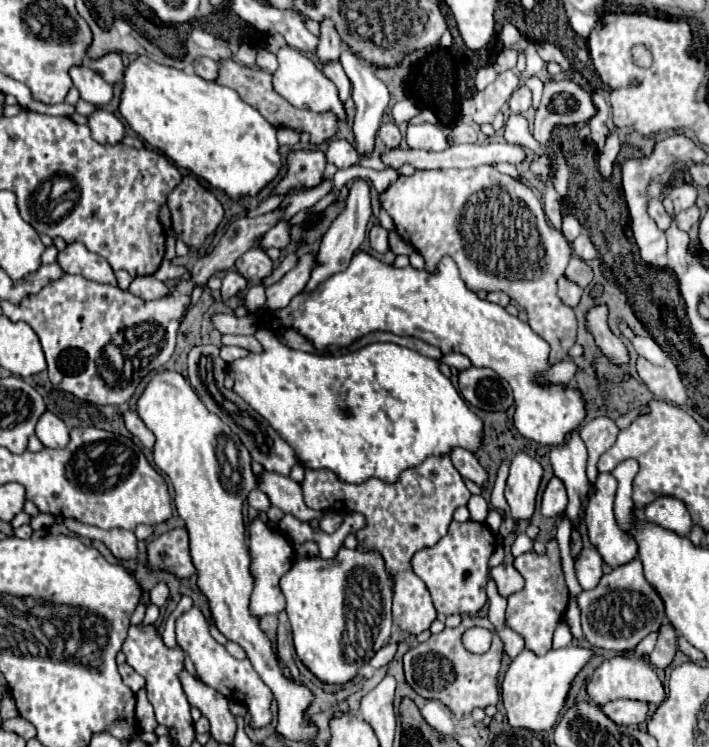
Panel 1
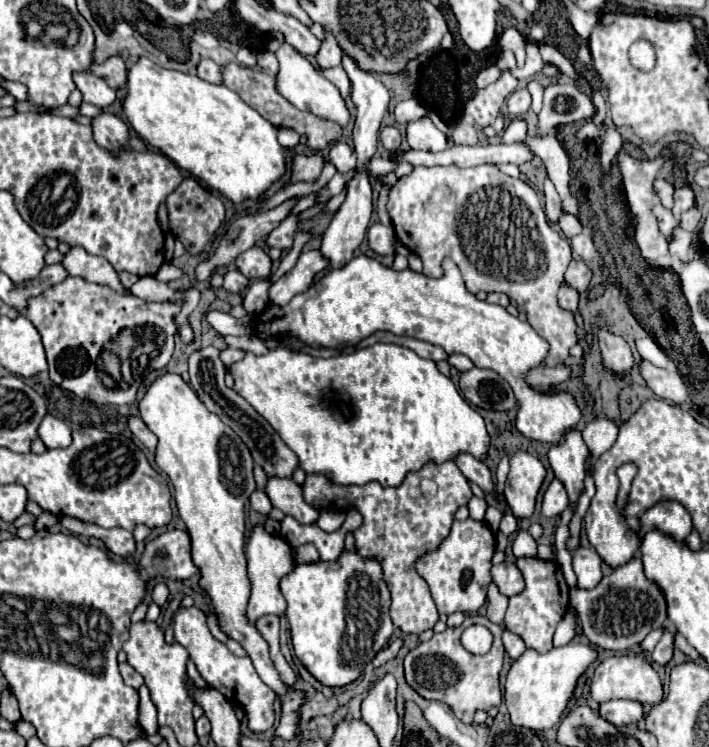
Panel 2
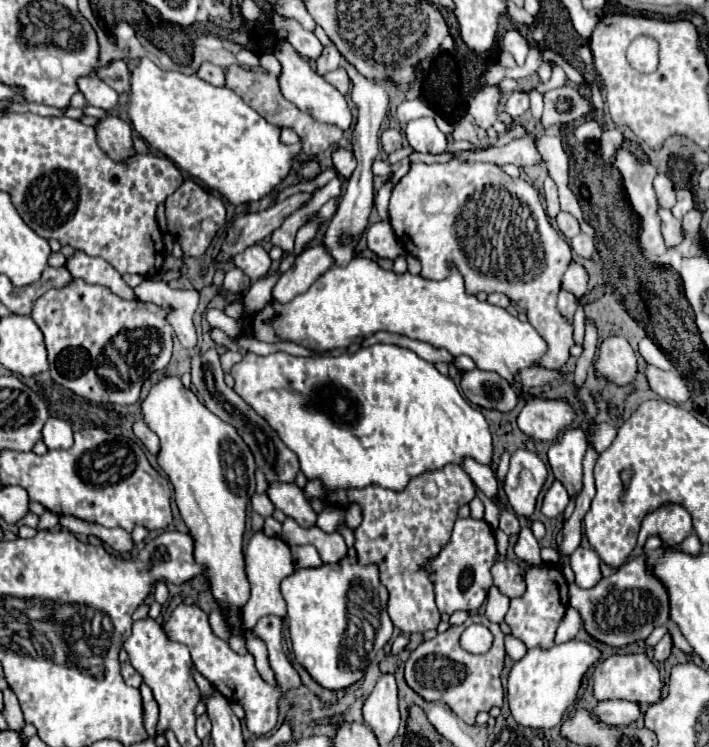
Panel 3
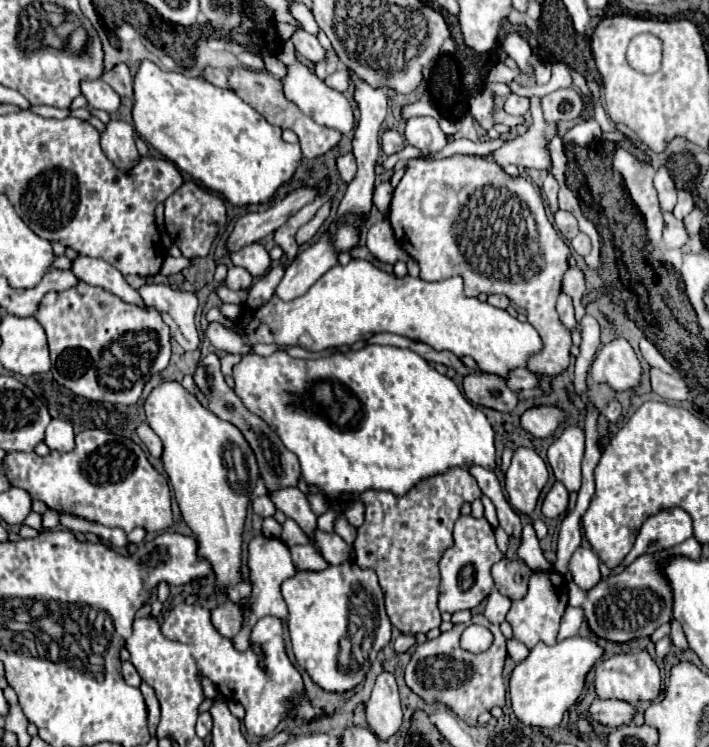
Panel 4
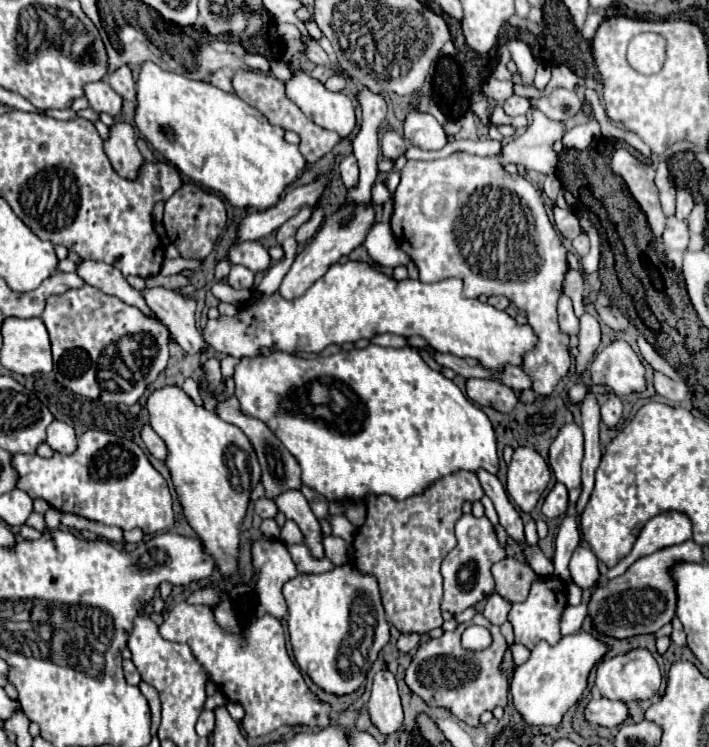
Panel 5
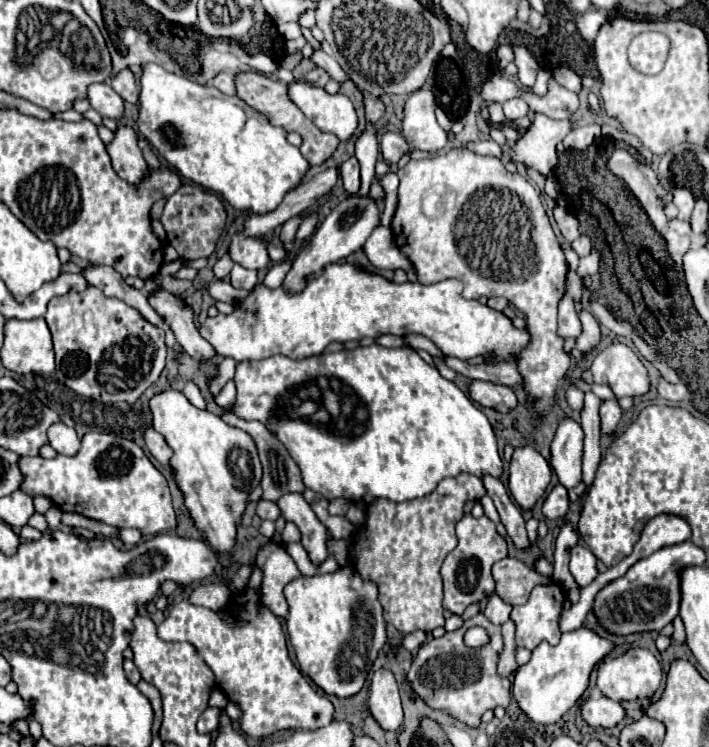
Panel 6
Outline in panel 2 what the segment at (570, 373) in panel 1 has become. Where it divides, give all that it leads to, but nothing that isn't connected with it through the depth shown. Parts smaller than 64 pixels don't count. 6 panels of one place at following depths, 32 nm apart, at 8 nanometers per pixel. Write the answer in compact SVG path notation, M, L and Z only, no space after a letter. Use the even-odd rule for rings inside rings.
M556 366L556 368L534 368L528 370L526 374L526 384L534 386L534 388L548 388L550 384L560 384L566 382L570 378L570 370L566 366Z

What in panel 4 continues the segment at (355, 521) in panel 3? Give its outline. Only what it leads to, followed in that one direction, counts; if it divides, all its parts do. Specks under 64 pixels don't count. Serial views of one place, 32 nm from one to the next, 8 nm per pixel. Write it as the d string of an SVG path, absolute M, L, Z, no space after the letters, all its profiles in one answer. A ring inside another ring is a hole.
M352 502L352 506L350 508L346 508L346 512L344 512L344 516L348 518L348 522L352 524L352 526L360 526L362 522L364 522L364 504L362 502Z

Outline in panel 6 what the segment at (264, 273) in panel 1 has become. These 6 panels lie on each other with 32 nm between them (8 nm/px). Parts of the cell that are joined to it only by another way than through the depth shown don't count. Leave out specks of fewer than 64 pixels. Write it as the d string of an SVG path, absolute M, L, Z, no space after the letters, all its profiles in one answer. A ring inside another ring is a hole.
M236 232L230 242L230 258L250 270L262 270L268 266L270 258L262 244L254 246L254 238L246 236L244 232Z

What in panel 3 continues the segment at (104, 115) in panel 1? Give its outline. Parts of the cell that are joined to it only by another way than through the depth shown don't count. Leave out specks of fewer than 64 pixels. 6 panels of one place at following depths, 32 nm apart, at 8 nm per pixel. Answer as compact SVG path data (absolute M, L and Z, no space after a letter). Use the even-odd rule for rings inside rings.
M106 116L106 120L100 120L98 132L98 144L100 148L114 160L114 162L126 162L130 156L136 154L132 144L132 126L116 116Z

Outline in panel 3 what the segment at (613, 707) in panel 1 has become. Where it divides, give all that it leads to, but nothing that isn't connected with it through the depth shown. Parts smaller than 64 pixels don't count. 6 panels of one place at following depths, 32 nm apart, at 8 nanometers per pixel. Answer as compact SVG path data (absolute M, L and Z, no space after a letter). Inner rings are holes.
M604 700L594 706L592 714L608 726L626 726L640 716L640 708L626 700Z

